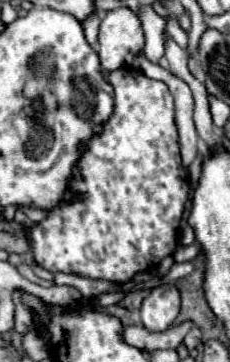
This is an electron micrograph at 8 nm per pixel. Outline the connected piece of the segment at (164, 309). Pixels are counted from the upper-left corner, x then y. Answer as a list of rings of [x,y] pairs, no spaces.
[[[157,286],[141,304],[141,324],[149,332],[165,332],[179,316],[181,296],[175,286]]]

